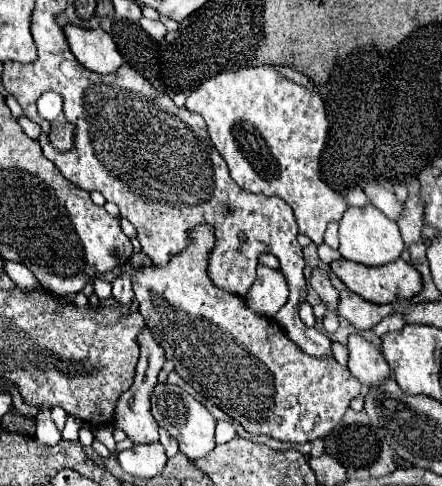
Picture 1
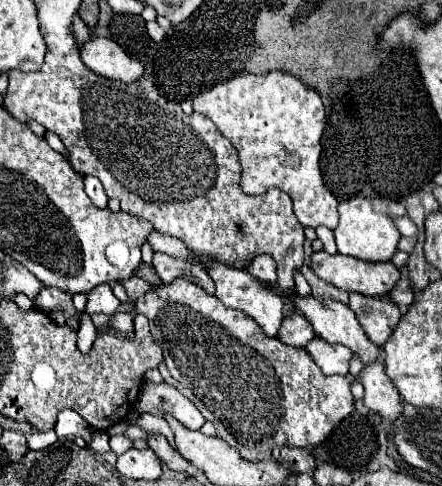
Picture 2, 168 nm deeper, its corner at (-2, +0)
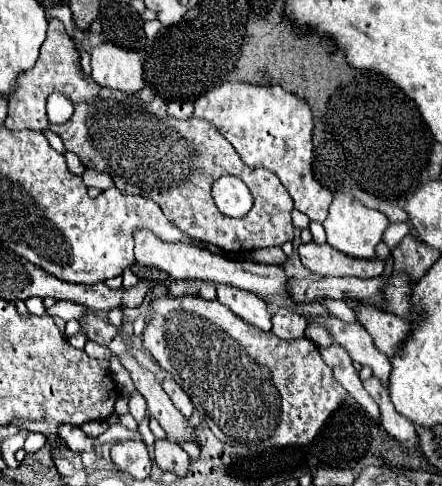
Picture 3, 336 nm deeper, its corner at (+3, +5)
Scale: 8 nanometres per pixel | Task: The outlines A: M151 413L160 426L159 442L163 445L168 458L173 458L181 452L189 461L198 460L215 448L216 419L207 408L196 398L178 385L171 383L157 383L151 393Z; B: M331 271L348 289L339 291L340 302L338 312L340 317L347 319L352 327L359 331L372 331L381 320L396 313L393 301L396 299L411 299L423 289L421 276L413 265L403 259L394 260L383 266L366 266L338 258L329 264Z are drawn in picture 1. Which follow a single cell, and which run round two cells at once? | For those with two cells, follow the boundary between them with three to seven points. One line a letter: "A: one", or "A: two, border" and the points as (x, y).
A: two, border (160, 427), (176, 441), (180, 451)
B: two, border (347, 289), (368, 301), (381, 304), (392, 303)

